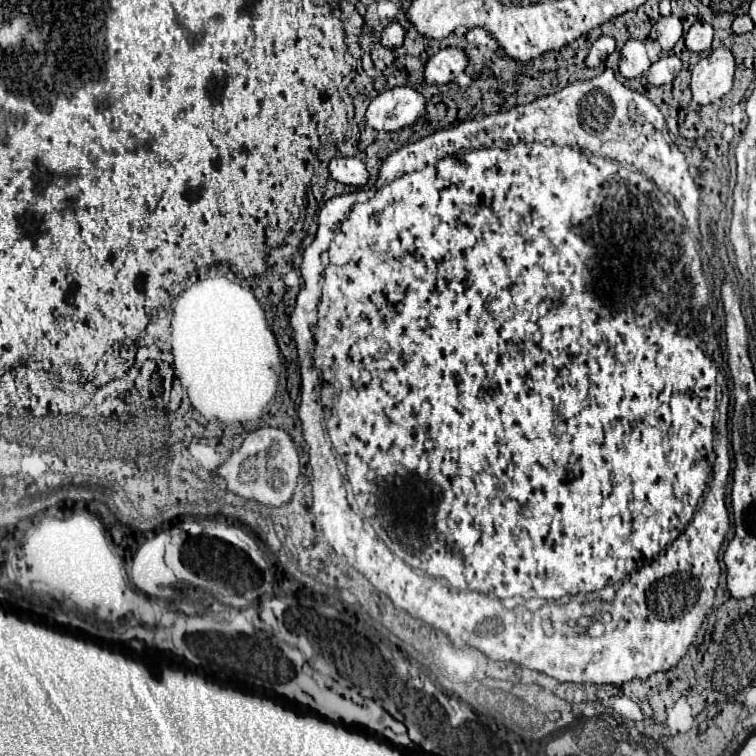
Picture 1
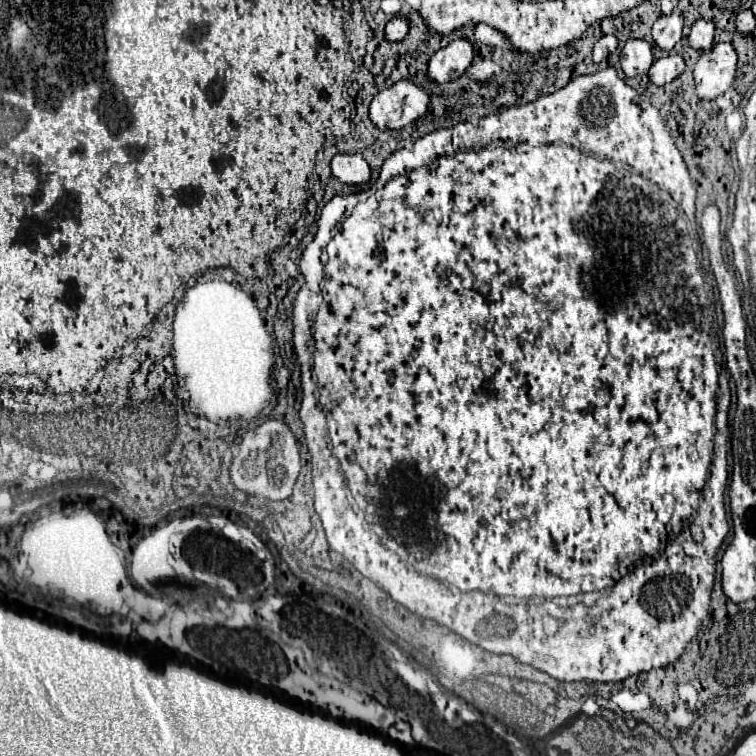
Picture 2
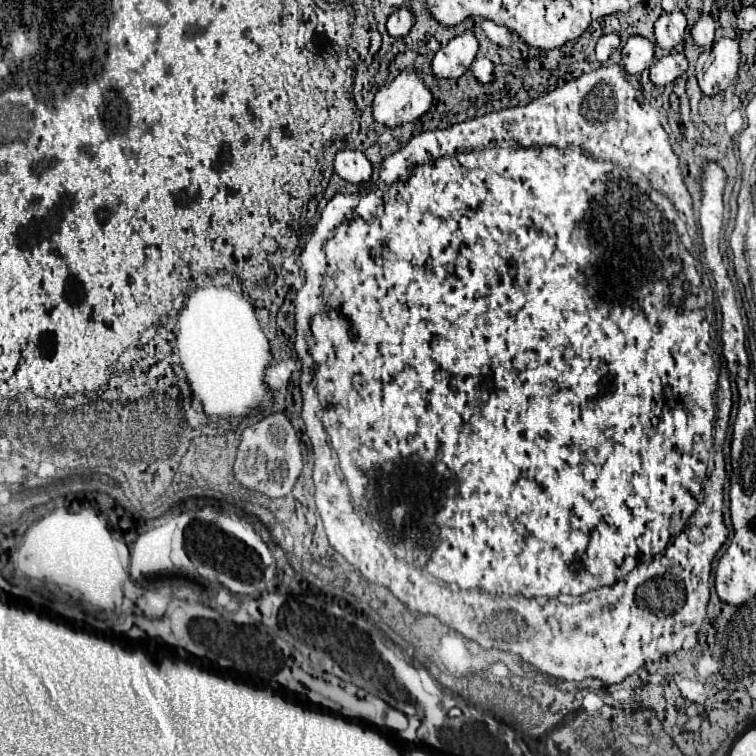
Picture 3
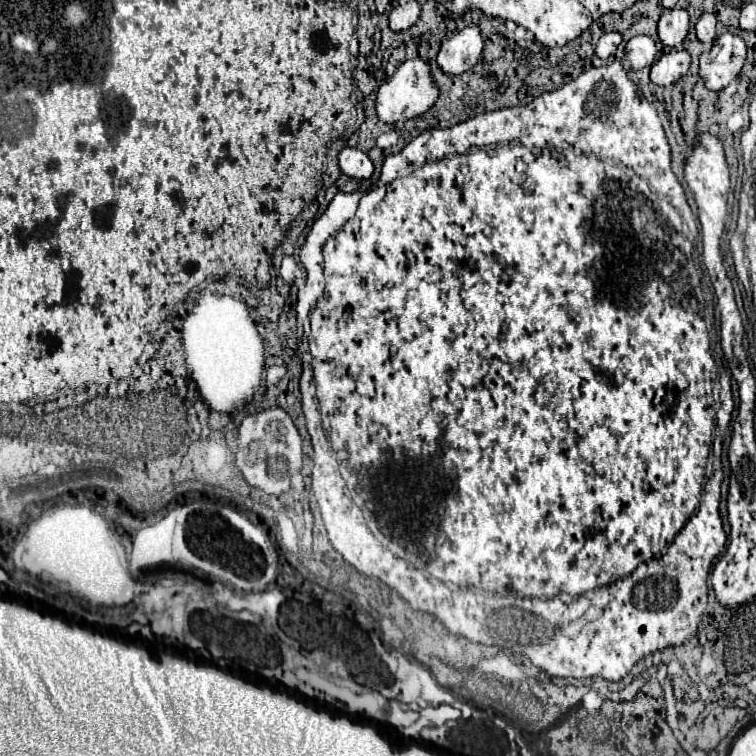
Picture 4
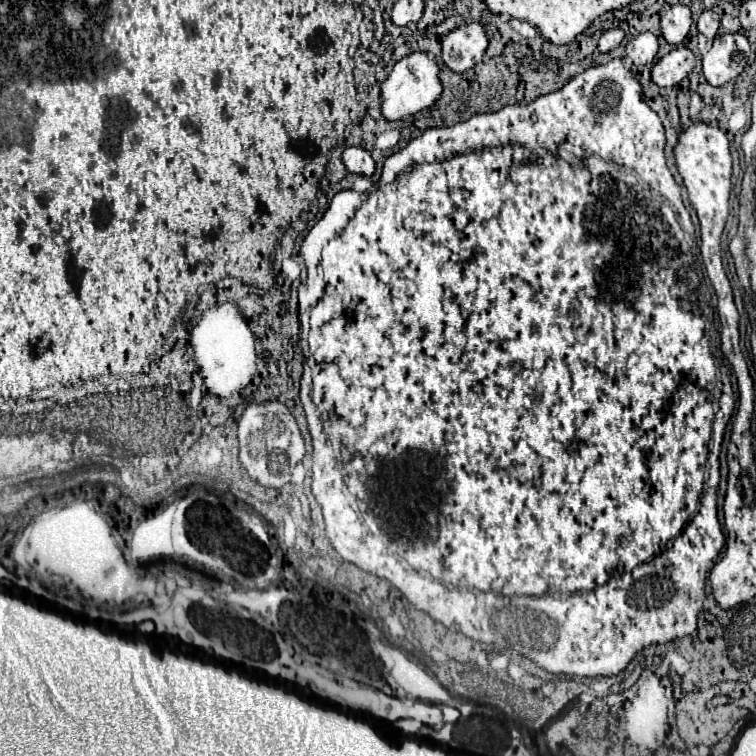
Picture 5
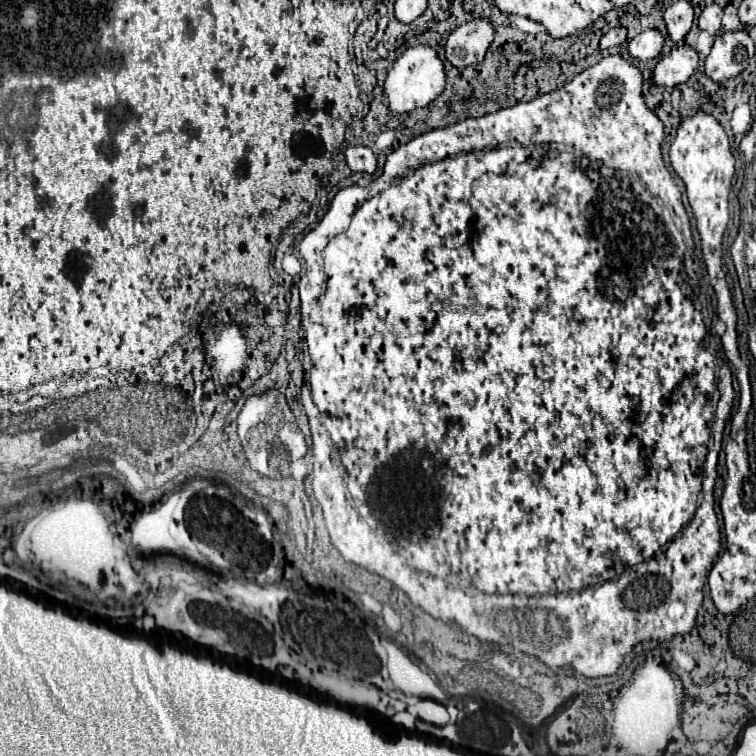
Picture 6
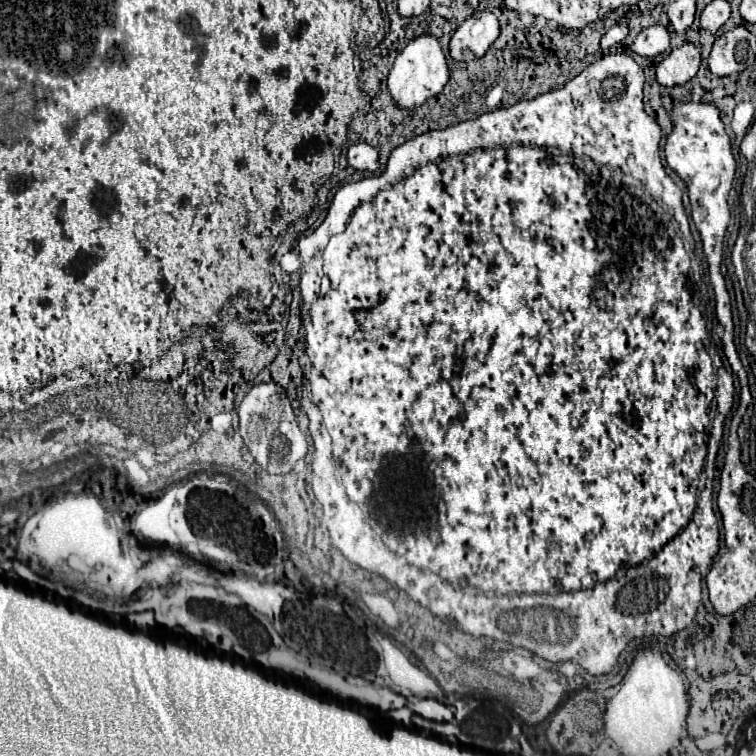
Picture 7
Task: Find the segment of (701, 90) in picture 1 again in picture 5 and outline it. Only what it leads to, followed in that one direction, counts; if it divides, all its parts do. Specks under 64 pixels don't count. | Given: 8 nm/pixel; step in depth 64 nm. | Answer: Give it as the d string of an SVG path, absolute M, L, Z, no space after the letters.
M726 32L714 38L710 52L702 58L702 74L712 86L734 80L748 64L750 42L740 32Z

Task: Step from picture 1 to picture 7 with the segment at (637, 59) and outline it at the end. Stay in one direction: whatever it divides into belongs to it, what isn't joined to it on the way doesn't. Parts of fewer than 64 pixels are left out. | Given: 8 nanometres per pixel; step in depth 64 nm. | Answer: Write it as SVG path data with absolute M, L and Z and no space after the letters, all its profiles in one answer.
M650 26L650 28L644 28L638 38L634 40L634 46L632 50L638 54L638 56L646 56L646 58L654 58L658 54L662 54L666 48L670 46L670 30L666 26Z

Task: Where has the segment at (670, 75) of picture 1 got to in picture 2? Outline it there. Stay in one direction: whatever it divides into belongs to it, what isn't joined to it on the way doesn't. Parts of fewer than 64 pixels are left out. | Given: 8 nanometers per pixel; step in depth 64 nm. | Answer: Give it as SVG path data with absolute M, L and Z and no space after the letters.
M670 52L668 56L664 58L658 58L650 70L648 70L648 76L650 80L656 84L656 86L664 86L668 82L672 82L676 76L680 76L684 72L686 64L684 64L684 58L676 52Z

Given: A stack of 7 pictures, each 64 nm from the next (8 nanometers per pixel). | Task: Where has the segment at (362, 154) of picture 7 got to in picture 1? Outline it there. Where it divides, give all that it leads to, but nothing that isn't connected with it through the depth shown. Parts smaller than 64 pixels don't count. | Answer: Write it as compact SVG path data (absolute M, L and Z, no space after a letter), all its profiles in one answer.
M336 156L330 166L330 176L336 182L350 186L364 186L368 182L368 170L358 156Z

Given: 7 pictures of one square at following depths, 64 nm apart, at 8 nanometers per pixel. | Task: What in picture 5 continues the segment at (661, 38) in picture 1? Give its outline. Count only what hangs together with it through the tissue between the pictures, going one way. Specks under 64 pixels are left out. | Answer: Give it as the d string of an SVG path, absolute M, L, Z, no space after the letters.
M674 4L662 14L662 36L668 44L682 44L692 26L692 12L684 4Z

